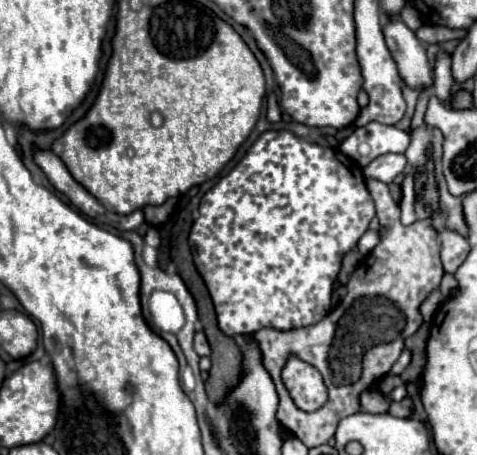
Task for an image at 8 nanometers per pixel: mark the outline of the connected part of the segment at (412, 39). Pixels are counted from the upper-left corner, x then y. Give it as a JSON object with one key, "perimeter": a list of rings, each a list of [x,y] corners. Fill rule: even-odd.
{"perimeter":[[[393,16],[393,18],[385,20],[383,36],[385,36],[385,44],[399,68],[401,78],[411,88],[417,88],[417,90],[431,86],[431,66],[427,62],[425,48],[417,40],[415,32],[409,30],[403,20]]]}

